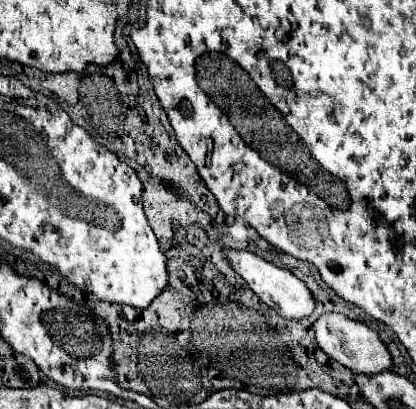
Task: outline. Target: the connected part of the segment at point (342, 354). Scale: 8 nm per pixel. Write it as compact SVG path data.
M324 314L322 318L318 318L312 324L312 328L314 328L314 334L316 334L318 346L330 358L344 364L352 372L376 374L376 372L382 372L382 370L392 370L392 360L390 360L390 354L388 354L386 346L382 344L380 336L374 330L370 330L364 322L350 320L350 318L342 316L342 314Z

